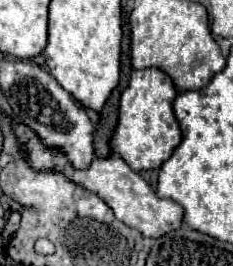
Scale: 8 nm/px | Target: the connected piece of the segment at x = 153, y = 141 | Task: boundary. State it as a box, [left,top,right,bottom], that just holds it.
[112,68,182,172]

